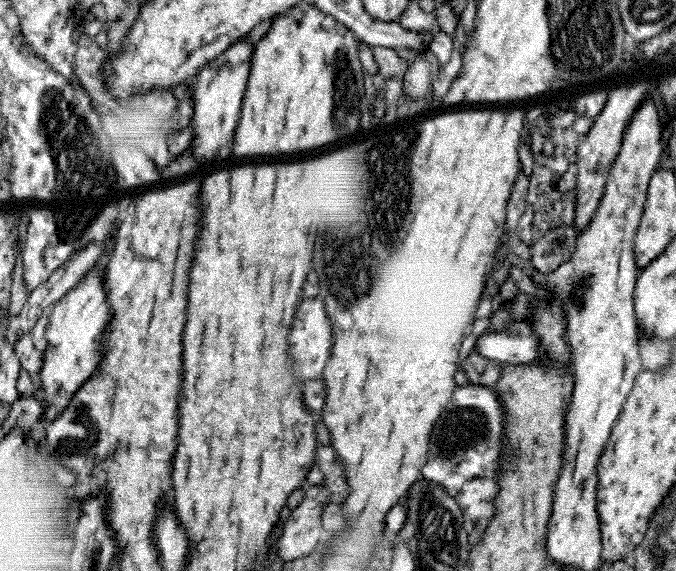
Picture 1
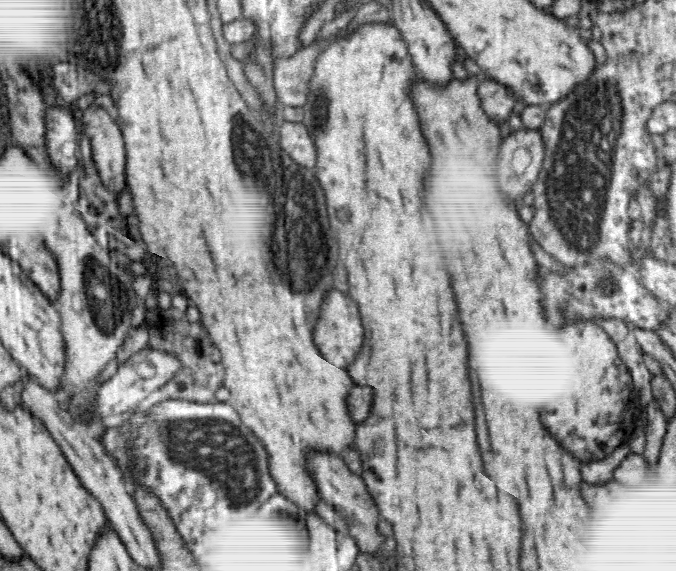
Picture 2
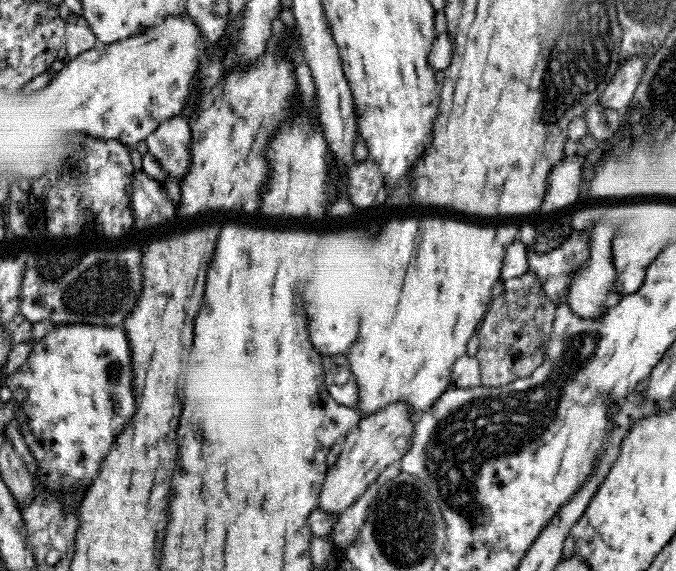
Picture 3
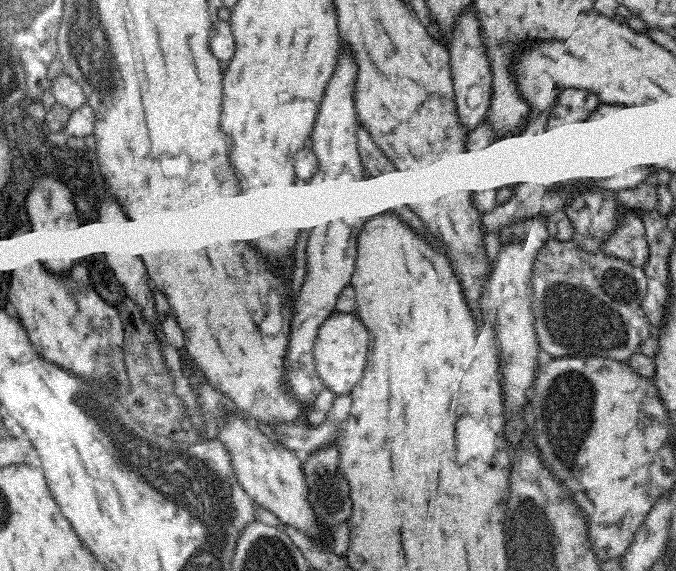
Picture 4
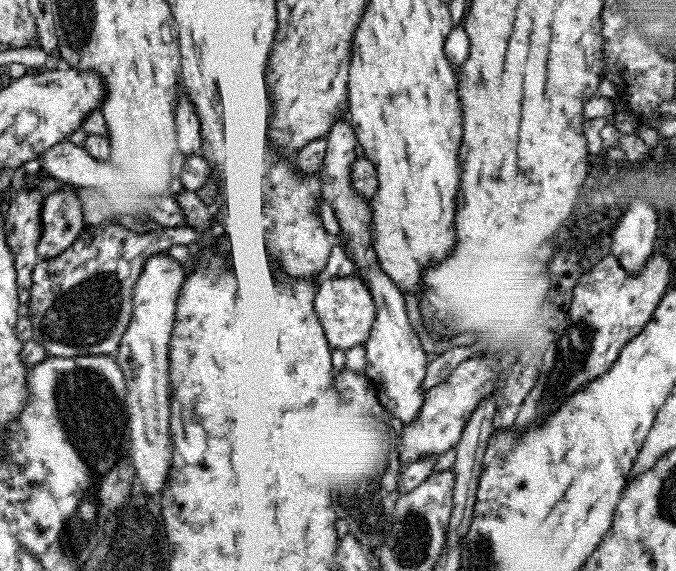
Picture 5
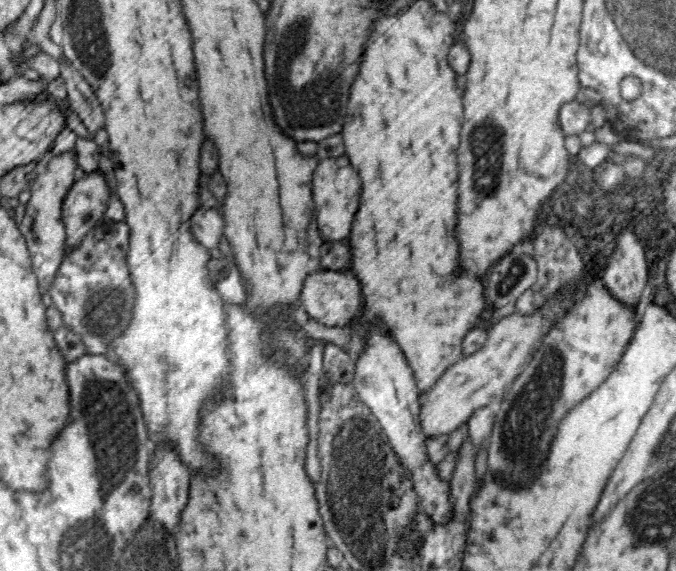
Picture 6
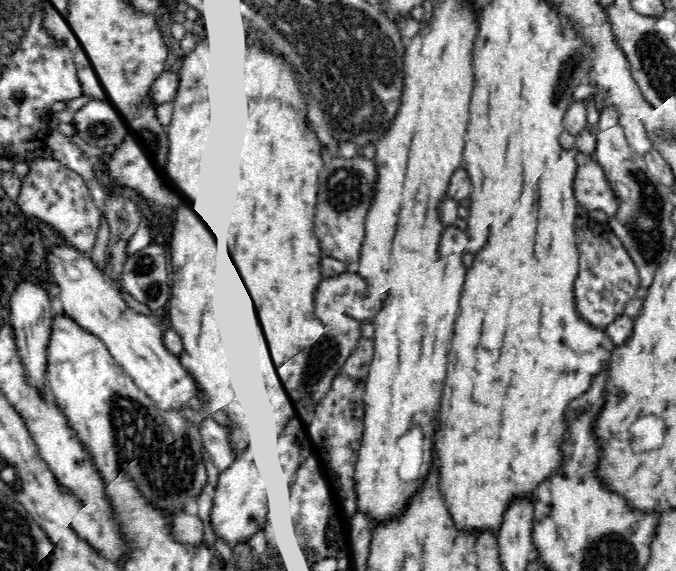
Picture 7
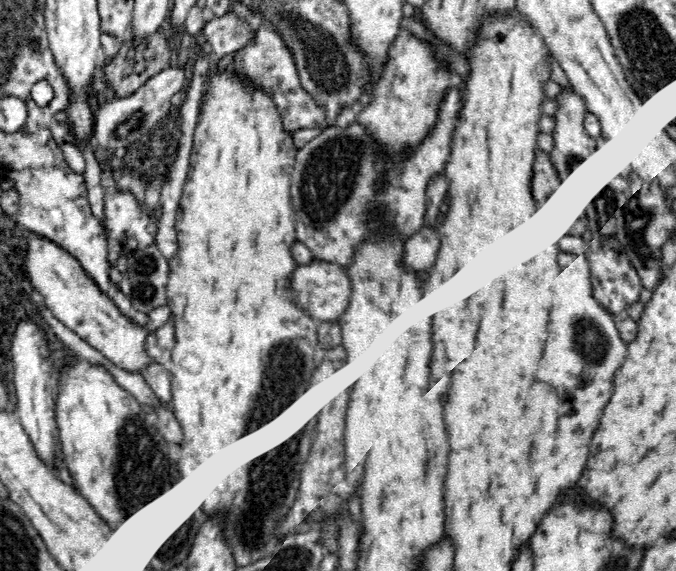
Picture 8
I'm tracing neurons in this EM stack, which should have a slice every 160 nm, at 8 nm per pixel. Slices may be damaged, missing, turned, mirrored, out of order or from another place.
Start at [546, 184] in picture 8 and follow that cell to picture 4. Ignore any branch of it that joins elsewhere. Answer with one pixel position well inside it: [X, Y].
[628, 243]

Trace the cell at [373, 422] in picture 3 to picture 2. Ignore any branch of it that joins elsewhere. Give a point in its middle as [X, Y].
[338, 487]

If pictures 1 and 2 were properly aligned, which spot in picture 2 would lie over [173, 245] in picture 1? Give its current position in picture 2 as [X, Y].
[486, 253]

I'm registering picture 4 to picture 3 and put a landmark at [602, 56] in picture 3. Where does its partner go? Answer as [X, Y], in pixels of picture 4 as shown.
[66, 35]

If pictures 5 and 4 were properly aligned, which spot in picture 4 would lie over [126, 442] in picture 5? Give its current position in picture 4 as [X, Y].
[538, 443]

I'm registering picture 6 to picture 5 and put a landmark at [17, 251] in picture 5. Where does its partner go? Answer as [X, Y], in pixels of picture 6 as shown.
[32, 251]

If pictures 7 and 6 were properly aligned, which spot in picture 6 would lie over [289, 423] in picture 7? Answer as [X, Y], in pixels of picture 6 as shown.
[417, 436]

